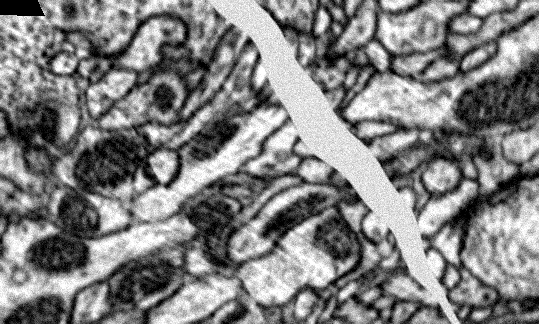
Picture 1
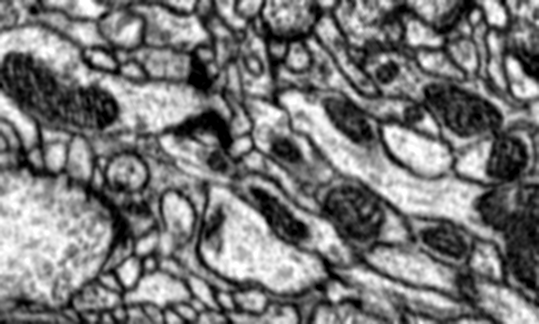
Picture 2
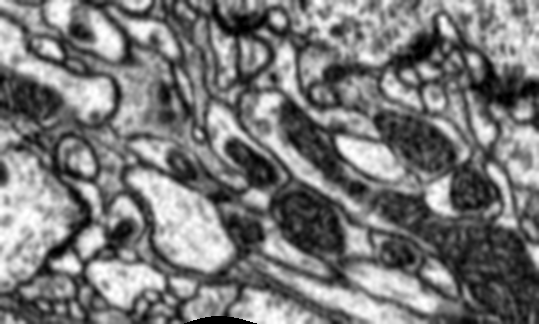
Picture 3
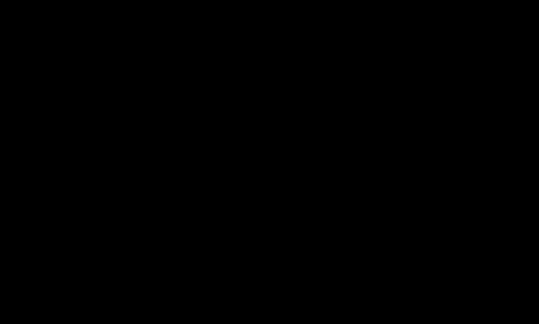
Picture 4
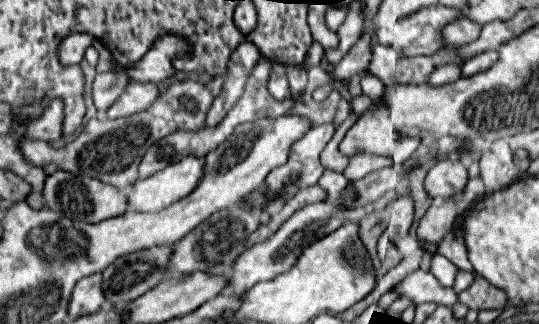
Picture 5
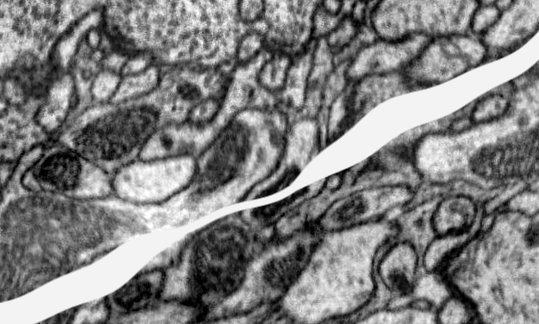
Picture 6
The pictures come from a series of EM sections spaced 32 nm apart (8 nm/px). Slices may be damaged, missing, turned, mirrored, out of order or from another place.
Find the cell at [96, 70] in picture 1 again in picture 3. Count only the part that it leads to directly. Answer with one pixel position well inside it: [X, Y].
[434, 99]

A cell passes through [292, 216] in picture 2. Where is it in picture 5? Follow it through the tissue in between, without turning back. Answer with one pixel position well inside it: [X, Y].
[263, 262]

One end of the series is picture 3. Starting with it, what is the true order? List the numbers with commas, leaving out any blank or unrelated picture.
3, 6, 2, 5, 1

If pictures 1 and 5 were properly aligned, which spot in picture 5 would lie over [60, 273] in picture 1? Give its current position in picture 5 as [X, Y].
[59, 260]

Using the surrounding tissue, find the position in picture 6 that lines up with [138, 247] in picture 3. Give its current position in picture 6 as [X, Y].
[385, 296]

